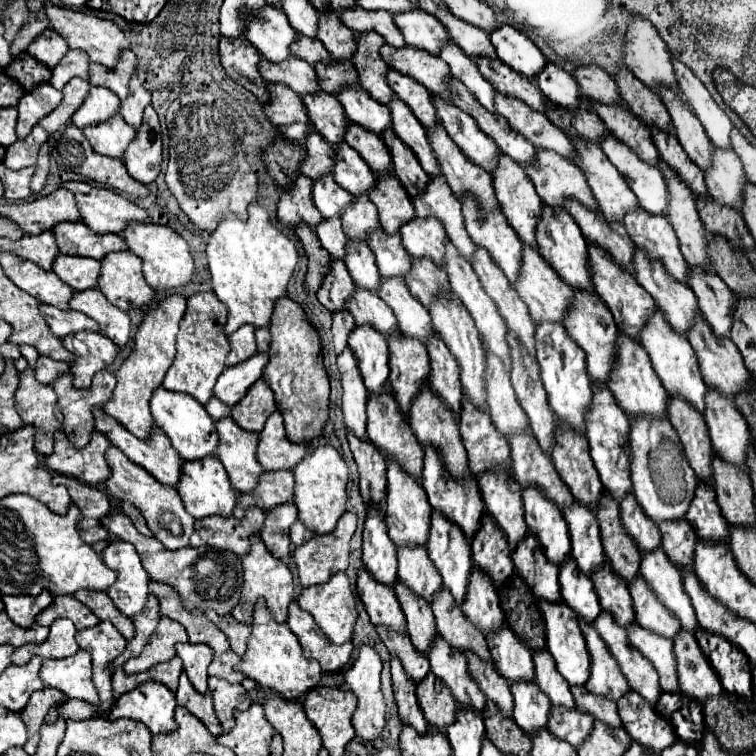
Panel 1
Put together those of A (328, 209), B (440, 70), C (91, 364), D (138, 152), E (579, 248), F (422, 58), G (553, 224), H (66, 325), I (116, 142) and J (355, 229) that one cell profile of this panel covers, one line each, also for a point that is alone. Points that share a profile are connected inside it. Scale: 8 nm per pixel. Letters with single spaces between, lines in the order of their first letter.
A
B F
C
D
E G
H
I
J

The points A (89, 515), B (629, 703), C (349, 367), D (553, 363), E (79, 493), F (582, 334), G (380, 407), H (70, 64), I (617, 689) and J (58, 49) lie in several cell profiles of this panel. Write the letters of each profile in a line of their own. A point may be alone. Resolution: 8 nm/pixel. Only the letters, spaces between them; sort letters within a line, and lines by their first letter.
A E
B
C
D
F
G
H
I
J

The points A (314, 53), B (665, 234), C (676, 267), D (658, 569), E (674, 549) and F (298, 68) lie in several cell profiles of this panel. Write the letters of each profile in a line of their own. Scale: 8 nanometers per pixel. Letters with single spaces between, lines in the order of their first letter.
A
B C
D
E
F

